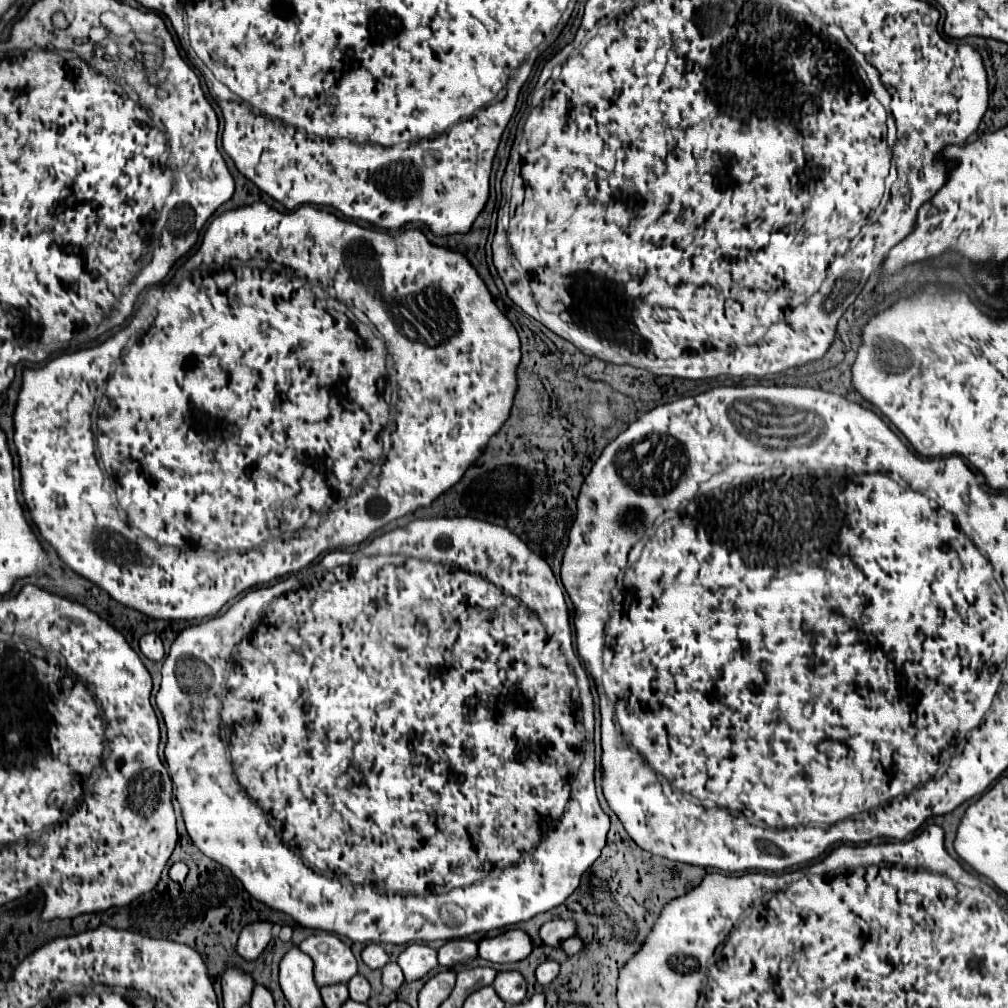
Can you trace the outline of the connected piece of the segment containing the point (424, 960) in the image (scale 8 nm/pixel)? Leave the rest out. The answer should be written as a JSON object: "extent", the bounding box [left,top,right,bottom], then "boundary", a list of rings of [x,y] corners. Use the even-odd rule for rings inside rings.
{"extent":[397,944,437,982],"boundary":[[[411,944],[399,954],[397,964],[401,966],[407,982],[419,980],[437,966],[437,950],[425,944]]]}

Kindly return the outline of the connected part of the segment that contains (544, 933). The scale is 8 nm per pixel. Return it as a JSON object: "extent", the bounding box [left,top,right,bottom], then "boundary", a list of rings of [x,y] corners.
{"extent":[539,920,575,946],"boundary":[[[551,920],[541,926],[539,930],[541,940],[549,946],[559,946],[561,940],[575,936],[575,922],[573,920]]]}

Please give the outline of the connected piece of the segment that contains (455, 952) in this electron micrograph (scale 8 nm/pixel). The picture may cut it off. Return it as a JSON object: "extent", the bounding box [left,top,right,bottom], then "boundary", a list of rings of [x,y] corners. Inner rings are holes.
{"extent":[439,938,477,968],"boundary":[[[463,938],[463,940],[449,940],[439,948],[439,964],[451,968],[455,964],[463,964],[467,960],[477,958],[477,942]]]}

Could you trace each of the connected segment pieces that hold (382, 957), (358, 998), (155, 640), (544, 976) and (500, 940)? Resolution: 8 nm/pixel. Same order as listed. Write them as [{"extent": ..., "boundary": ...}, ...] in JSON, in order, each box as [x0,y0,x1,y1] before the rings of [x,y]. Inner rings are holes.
[{"extent":[363,944,389,968],"boundary":[[[369,944],[365,950],[363,950],[363,962],[369,966],[369,968],[383,968],[387,962],[389,962],[389,956],[387,952],[379,946],[379,944]]]},{"extent":[347,974,371,1002],"boundary":[[[361,974],[353,976],[353,978],[351,978],[351,982],[349,982],[347,986],[349,986],[351,1000],[355,1000],[355,1002],[367,1002],[367,1000],[369,1000],[371,986],[369,986],[369,982],[367,982]]]},{"extent":[139,634,165,662],"boundary":[[[145,634],[145,636],[141,636],[139,648],[141,648],[141,654],[143,654],[145,658],[153,660],[153,662],[163,660],[163,656],[165,656],[165,654],[163,654],[163,642],[161,642],[159,636],[155,636],[155,634]]]},{"extent":[537,960,559,986],"boundary":[[[551,960],[543,962],[537,968],[537,982],[547,986],[547,984],[551,984],[557,978],[557,974],[559,974],[559,964],[557,962],[551,962]]]},{"extent":[479,930,533,964],"boundary":[[[507,930],[495,938],[479,942],[479,956],[493,964],[509,964],[525,960],[533,950],[533,942],[523,930]]]}]

